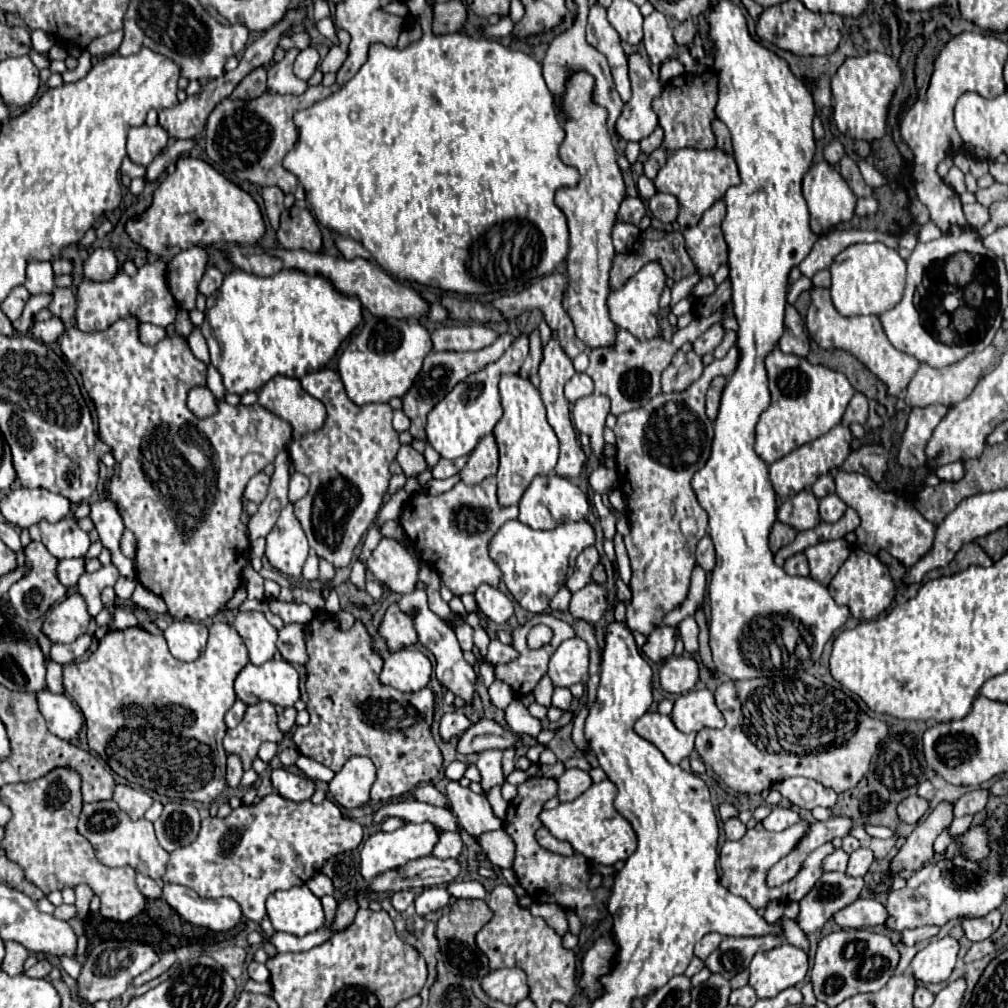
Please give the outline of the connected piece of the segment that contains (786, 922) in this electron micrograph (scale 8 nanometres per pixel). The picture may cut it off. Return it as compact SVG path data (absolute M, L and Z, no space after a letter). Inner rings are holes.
M781 918L779 924L781 924L781 932L783 932L783 936L785 936L785 940L787 940L789 944L799 946L799 948L803 948L803 950L809 950L809 940L807 940L807 936L803 934L803 930L799 930L799 926L797 926L795 922L791 922L789 918Z

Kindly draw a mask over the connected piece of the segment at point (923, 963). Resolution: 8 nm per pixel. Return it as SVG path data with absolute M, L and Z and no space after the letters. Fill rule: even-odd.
M945 936L941 940L929 942L911 962L911 972L915 980L921 980L923 984L937 984L945 982L957 962L959 942L951 936Z

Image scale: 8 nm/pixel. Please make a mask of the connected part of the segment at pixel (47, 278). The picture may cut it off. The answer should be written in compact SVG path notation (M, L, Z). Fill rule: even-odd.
M31 260L27 264L27 278L23 286L29 290L29 294L51 294L55 288L51 262Z

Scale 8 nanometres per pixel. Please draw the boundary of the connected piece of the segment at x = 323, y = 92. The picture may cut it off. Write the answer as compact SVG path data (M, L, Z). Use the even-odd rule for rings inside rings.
M319 84L319 86L311 86L301 96L263 94L251 102L225 98L221 104L217 104L217 108L211 112L207 120L205 142L207 142L209 158L227 176L249 180L259 186L277 186L285 194L295 192L297 178L291 172L287 172L281 164L285 154L297 142L297 128L293 126L293 114L297 110L313 106L315 102L331 96L337 90L339 90L339 84L333 84L329 88Z

